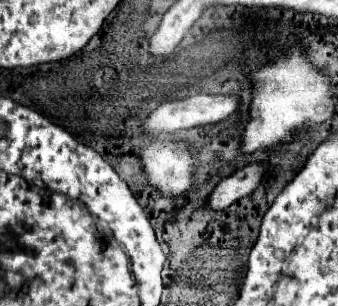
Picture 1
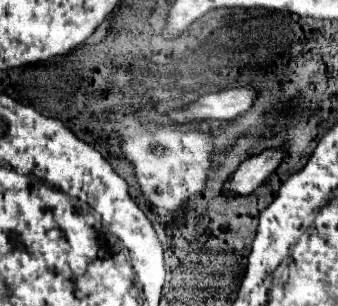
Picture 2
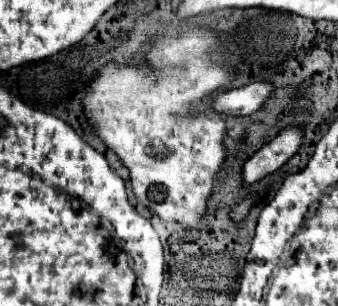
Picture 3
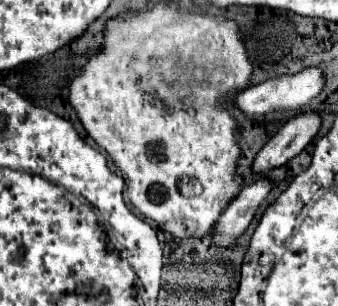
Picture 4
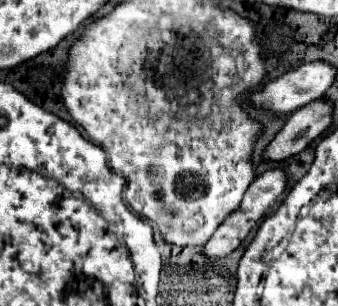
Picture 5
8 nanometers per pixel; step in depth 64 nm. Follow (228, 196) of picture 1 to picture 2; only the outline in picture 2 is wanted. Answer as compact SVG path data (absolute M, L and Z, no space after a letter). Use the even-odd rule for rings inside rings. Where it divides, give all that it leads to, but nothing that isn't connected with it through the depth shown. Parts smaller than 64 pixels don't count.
M266 150L258 156L252 156L240 164L240 168L224 184L226 196L246 196L252 194L282 162L282 150Z

